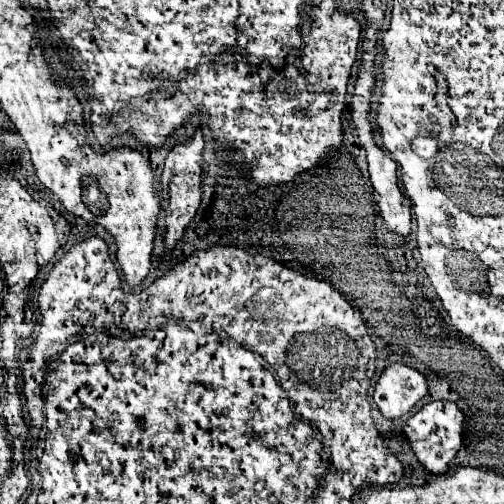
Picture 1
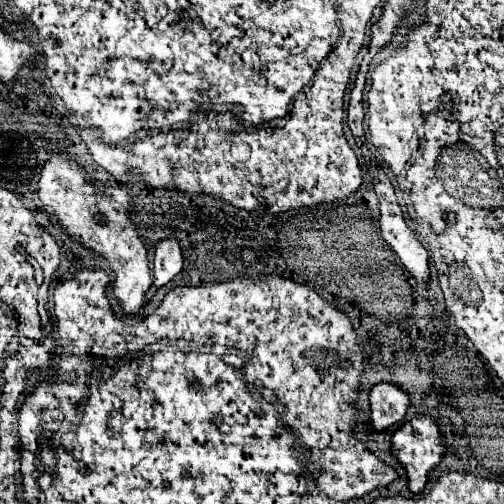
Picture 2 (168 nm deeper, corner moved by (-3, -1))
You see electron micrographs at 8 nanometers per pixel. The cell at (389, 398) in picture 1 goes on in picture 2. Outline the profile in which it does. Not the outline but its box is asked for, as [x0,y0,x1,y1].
[370,383,410,431]

